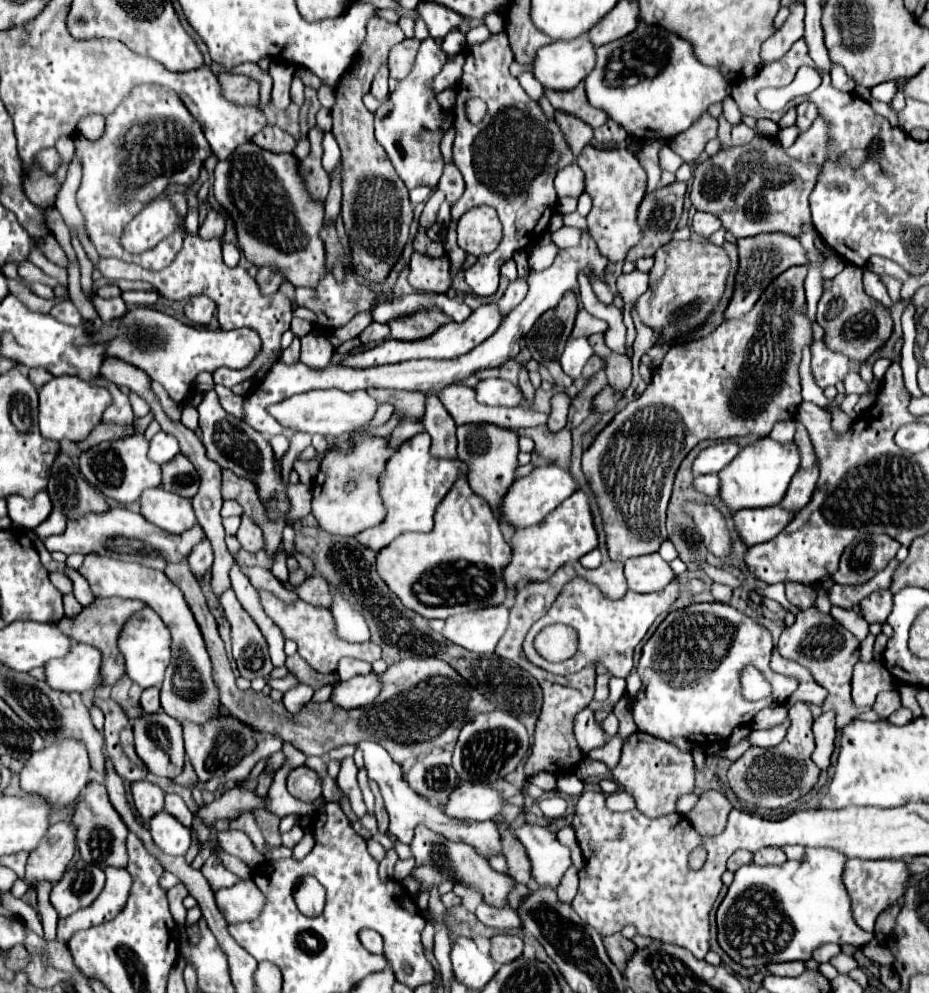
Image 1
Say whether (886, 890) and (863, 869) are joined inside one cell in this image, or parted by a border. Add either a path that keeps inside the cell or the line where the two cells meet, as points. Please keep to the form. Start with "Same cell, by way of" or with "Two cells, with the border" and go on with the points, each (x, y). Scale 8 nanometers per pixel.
Same cell, by way of (864, 898)

